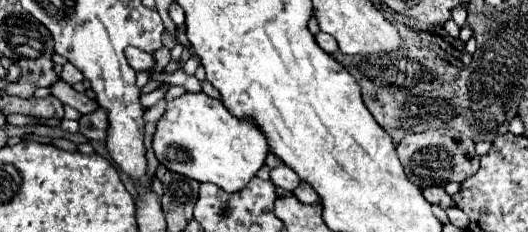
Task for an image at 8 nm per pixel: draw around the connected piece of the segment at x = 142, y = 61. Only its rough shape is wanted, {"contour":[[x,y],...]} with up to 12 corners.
{"contour":[[126,47],[128,65],[136,71],[150,71],[154,59],[136,47]]}

